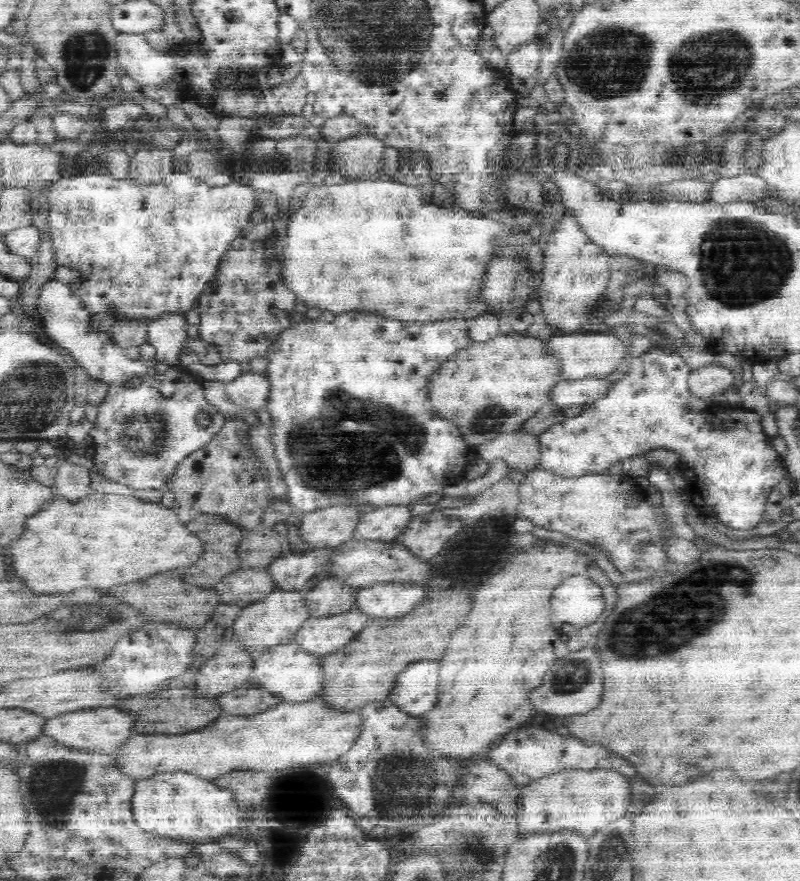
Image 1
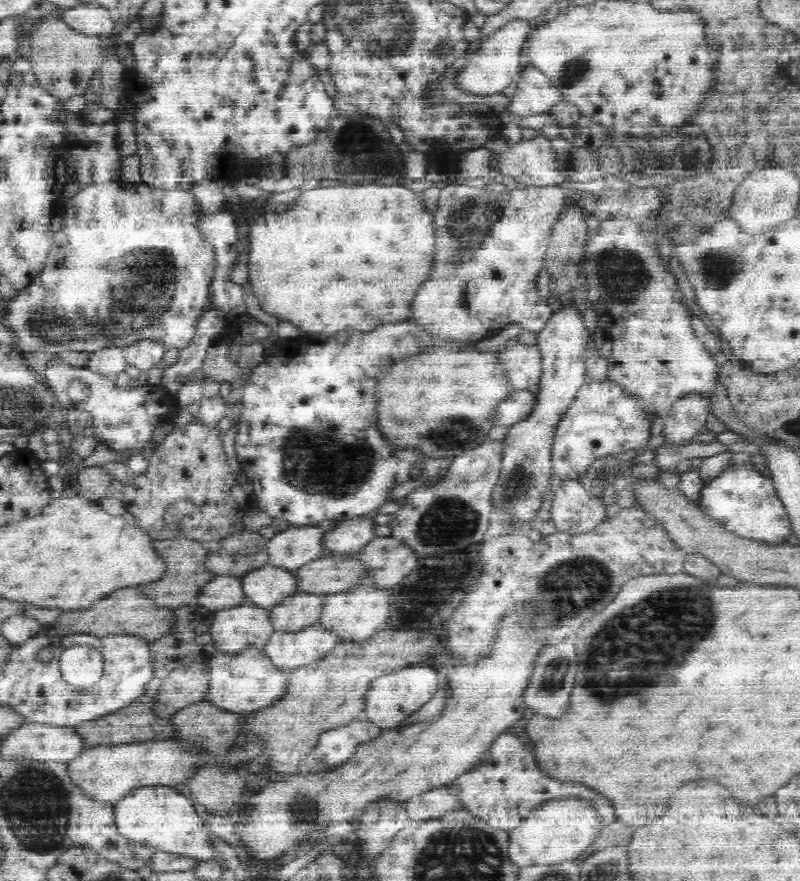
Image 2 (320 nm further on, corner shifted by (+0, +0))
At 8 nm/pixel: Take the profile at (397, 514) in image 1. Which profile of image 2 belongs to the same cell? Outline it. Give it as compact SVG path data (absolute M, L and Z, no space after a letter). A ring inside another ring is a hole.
M362 516L343 517L325 534L325 548L329 553L356 554L377 537L378 525Z

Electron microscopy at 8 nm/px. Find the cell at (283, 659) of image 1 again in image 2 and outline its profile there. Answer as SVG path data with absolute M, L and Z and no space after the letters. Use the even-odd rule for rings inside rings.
M251 645L236 654L212 651L207 700L230 712L251 713L276 704L289 692L290 672L284 672L267 655L265 647Z

